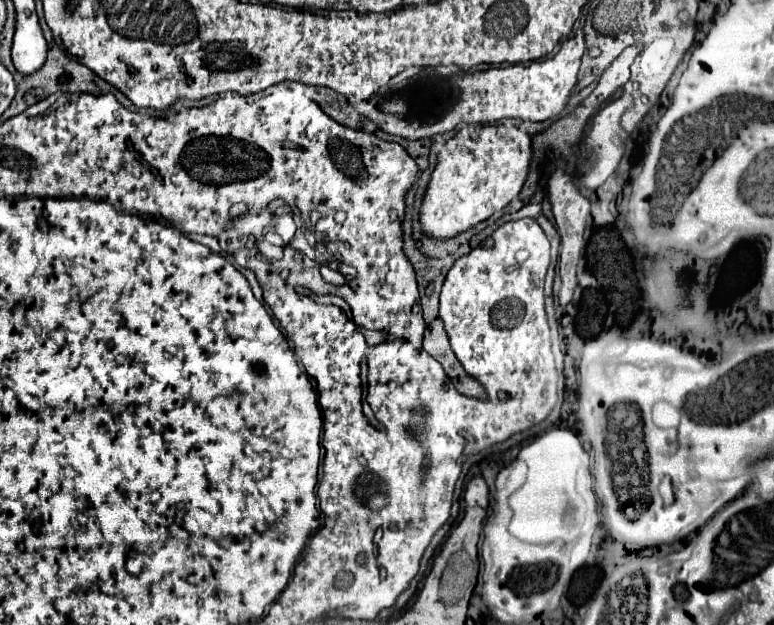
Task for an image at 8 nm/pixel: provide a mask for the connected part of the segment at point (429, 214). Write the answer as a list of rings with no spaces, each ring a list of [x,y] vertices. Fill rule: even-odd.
[[[504,123],[464,125],[438,155],[438,165],[432,173],[432,179],[420,209],[422,231],[435,239],[448,239],[468,227],[474,227],[480,221],[486,221],[496,211],[504,209],[520,193],[528,175],[530,157],[532,157],[530,135],[514,125],[504,125]]]

